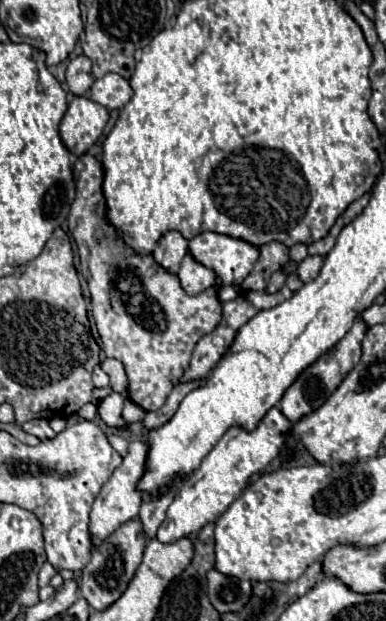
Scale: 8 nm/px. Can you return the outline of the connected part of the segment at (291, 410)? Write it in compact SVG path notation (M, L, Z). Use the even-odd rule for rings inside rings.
M361 316L355 318L355 326L345 334L343 340L339 340L335 344L335 348L327 350L323 356L319 356L311 366L307 366L297 380L287 388L287 392L283 394L283 398L279 400L279 410L295 424L299 422L303 416L315 412L343 382L343 378L357 366L357 362L361 360L361 342L365 338L367 332L367 324L363 322Z

